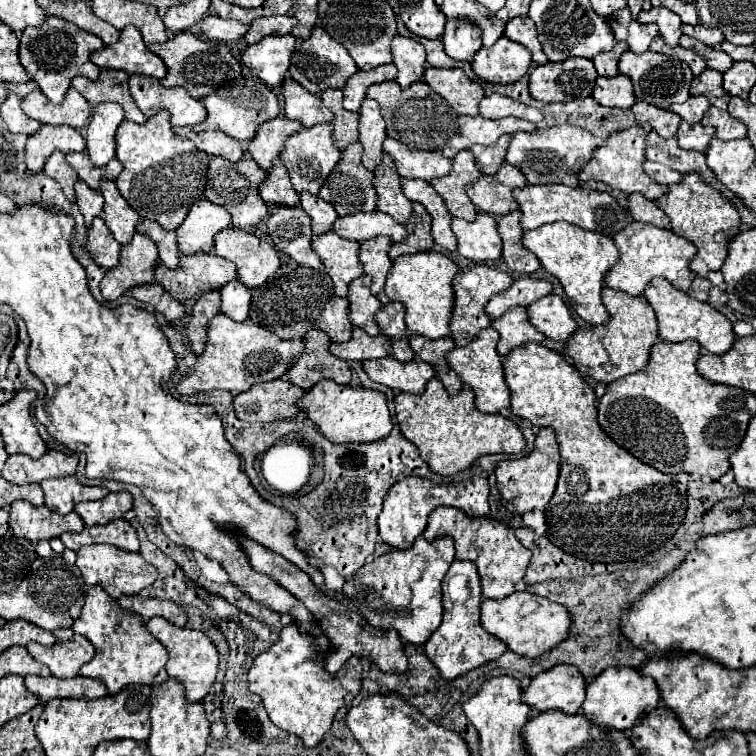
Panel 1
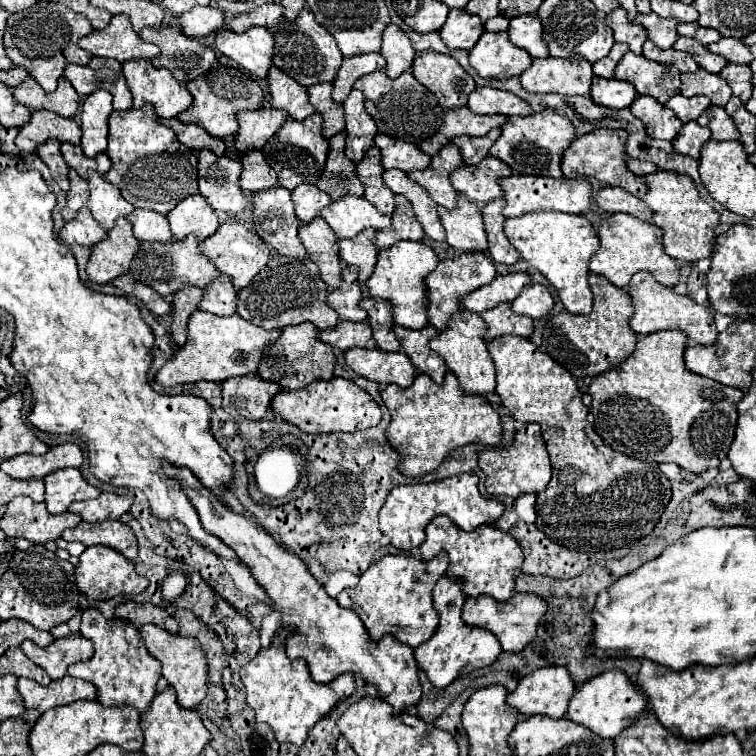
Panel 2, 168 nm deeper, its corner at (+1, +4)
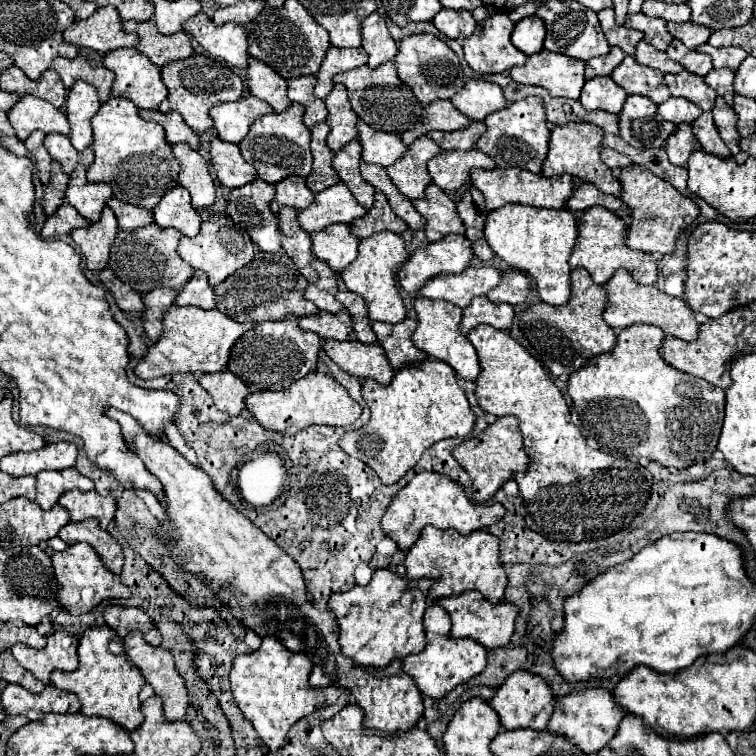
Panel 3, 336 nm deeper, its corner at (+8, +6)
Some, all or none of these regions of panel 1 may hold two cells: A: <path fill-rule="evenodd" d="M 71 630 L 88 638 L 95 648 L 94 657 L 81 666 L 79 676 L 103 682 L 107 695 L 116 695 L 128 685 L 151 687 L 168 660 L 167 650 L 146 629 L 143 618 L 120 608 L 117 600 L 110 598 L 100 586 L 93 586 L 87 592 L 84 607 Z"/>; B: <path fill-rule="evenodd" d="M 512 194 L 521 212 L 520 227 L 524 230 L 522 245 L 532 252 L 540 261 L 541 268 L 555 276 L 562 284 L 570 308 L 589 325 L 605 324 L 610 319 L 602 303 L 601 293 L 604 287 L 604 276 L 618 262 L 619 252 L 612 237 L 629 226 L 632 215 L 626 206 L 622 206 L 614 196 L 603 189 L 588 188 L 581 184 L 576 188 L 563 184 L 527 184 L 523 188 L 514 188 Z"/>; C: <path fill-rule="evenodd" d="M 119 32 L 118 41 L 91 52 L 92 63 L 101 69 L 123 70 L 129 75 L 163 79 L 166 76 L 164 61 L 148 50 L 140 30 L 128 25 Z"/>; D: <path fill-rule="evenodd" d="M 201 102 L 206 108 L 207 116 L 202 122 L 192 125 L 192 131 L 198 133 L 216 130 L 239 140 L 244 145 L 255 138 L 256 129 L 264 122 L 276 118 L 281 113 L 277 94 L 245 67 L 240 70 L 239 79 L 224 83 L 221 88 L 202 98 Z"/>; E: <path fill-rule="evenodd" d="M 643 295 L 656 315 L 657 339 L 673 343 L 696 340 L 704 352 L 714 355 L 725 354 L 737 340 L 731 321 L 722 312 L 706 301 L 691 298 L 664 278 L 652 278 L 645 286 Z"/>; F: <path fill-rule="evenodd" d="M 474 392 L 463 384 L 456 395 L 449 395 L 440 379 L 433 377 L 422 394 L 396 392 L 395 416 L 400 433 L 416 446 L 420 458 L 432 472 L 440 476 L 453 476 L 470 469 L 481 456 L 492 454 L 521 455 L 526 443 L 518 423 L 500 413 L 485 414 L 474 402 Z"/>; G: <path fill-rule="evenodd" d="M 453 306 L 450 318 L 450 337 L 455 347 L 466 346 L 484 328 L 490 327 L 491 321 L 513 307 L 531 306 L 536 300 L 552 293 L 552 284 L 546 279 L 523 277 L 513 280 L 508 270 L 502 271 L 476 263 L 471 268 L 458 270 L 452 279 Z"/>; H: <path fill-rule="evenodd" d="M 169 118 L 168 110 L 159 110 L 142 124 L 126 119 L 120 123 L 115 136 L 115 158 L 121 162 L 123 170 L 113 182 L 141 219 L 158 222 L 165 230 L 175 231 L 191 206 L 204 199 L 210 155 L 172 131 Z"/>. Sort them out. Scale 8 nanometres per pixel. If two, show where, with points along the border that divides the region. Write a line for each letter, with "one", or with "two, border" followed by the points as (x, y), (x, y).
A: one
B: two, border (524, 231), (551, 221), (562, 220), (611, 237)
C: one
D: one
E: one
F: one
G: two, border (513, 280), (506, 289), (496, 293), (485, 304), (484, 310), (492, 319)
H: one

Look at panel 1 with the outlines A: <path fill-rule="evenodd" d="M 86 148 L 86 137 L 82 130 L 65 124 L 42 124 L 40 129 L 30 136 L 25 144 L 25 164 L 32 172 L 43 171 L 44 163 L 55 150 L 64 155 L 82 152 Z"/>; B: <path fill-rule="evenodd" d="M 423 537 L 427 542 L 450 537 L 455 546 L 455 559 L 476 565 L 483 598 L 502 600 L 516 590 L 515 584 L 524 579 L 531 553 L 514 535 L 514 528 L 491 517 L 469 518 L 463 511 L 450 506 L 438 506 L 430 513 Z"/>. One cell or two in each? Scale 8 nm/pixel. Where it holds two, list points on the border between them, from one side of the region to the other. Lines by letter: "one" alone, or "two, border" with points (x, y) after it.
A: one
B: one

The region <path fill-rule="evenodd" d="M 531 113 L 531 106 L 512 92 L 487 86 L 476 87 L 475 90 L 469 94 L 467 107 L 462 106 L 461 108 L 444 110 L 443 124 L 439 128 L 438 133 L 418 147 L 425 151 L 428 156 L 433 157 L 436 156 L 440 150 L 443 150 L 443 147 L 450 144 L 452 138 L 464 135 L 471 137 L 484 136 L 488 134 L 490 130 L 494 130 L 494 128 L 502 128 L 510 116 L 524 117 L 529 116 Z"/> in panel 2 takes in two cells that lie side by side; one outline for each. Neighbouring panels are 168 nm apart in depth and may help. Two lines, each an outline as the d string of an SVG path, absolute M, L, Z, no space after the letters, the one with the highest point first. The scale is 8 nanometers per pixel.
M487 86L476 87L469 94L467 107L479 115L504 114L509 117L524 117L532 113L531 106L519 96Z
M468 107L444 110L443 124L438 133L430 140L418 147L428 156L436 156L443 147L451 143L452 138L458 136L480 137L488 134L494 128L502 128L509 120L504 114L479 115L473 113Z

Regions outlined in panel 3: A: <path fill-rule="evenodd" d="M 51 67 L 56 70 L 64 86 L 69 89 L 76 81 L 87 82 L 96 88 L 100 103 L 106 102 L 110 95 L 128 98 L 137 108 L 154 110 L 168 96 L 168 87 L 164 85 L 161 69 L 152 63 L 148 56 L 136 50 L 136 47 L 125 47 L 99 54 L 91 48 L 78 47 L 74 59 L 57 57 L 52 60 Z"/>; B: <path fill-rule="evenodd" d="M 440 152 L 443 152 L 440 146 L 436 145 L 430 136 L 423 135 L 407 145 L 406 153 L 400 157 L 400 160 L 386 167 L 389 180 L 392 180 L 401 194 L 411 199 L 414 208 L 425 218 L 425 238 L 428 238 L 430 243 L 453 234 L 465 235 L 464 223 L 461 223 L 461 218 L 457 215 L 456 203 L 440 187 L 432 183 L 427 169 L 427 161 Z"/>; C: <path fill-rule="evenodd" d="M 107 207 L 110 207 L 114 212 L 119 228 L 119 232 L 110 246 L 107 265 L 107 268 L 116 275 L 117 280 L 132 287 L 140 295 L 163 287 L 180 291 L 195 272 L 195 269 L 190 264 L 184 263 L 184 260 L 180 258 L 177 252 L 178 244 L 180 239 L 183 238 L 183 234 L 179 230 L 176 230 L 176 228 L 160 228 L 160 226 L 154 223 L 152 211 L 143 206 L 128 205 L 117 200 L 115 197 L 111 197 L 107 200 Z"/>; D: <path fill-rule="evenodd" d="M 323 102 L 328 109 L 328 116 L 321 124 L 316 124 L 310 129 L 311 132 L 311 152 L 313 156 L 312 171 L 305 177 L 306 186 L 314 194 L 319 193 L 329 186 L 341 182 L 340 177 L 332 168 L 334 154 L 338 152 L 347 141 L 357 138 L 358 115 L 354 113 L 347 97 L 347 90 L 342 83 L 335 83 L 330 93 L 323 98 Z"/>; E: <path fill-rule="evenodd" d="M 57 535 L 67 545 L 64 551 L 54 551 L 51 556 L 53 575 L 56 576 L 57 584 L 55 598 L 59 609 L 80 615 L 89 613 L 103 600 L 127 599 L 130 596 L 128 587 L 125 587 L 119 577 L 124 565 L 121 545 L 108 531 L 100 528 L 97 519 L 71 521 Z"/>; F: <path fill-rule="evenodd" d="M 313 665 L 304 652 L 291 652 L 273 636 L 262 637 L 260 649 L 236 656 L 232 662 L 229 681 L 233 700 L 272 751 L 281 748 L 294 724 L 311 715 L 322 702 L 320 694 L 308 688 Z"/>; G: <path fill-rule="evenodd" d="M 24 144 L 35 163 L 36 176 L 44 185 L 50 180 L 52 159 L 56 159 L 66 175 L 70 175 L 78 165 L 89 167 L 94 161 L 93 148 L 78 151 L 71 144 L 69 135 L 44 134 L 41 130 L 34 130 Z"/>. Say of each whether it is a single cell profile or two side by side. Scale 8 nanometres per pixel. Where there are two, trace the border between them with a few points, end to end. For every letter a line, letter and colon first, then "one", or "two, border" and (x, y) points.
A: two, border (103, 55), (101, 57), (103, 65), (114, 76), (110, 86), (111, 94)
B: two, border (431, 183), (424, 189), (422, 196), (411, 199)
C: two, border (153, 223), (144, 224), (133, 230), (119, 230)
D: two, border (325, 120), (328, 126), (325, 143), (335, 152)
E: two, border (67, 545), (85, 542), (95, 552), (99, 560), (113, 574), (118, 575)
F: one
G: two, border (46, 134), (43, 137), (43, 145), (53, 158)

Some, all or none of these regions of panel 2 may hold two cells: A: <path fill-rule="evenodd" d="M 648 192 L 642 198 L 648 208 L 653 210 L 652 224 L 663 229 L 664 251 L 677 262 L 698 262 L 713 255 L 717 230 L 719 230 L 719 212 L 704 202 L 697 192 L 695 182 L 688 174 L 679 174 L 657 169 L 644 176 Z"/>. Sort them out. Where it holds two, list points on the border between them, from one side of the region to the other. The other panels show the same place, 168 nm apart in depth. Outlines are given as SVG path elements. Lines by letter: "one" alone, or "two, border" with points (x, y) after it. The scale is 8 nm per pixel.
A: one

